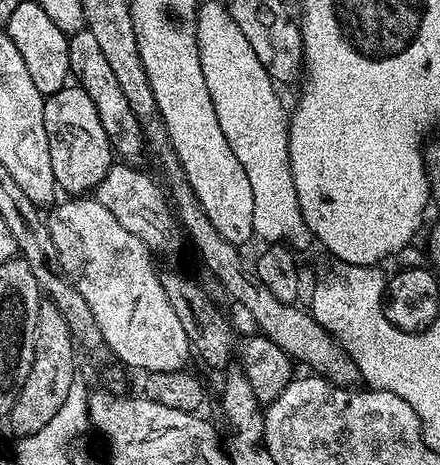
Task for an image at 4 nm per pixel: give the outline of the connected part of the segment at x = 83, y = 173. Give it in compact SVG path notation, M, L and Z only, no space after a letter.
M67 86L45 97L44 130L48 130L48 154L52 154L52 174L59 189L74 198L93 193L116 157L92 98L84 94L81 86Z

